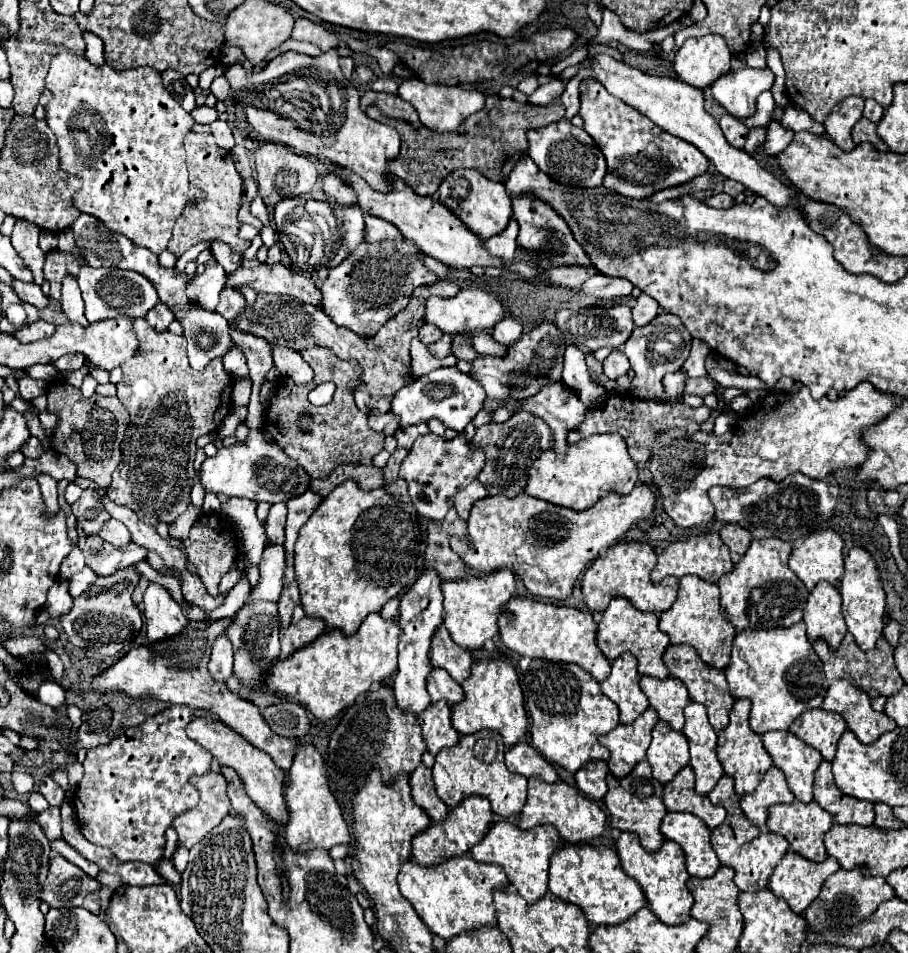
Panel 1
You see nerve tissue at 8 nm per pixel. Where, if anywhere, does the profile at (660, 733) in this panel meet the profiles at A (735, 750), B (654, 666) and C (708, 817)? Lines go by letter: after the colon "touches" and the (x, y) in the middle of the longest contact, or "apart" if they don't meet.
A: apart
B: apart
C: touches (676, 774)

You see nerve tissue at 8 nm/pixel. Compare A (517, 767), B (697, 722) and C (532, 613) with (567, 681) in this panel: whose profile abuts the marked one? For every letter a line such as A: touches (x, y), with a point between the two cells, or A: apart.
A: touches (542, 755)
B: apart
C: touches (570, 662)

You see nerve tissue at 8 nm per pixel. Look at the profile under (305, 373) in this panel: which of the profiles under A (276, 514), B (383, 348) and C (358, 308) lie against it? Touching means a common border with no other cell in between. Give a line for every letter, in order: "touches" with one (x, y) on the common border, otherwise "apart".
A: apart
B: touches (286, 347)
C: apart

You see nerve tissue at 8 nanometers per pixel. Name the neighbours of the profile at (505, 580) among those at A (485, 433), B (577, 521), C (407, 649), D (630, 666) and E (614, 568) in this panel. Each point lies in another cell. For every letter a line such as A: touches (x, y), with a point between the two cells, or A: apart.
A: apart
B: touches (497, 571)
C: touches (443, 603)
D: apart
E: apart

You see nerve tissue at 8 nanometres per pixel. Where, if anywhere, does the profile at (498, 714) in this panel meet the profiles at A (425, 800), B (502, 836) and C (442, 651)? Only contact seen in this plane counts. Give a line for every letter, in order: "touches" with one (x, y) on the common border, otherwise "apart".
A: apart
B: apart
C: touches (470, 673)

